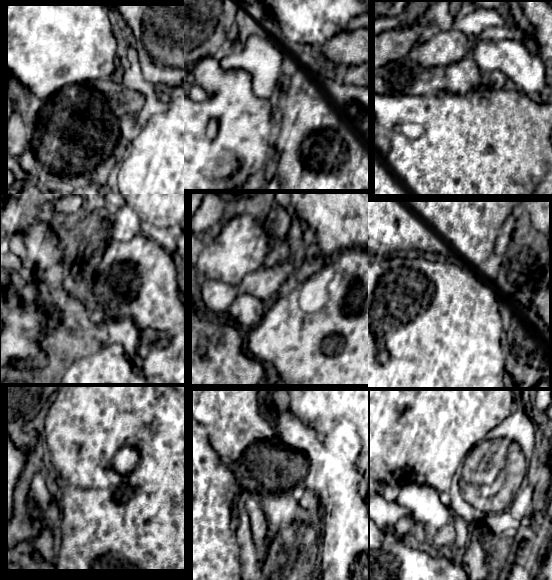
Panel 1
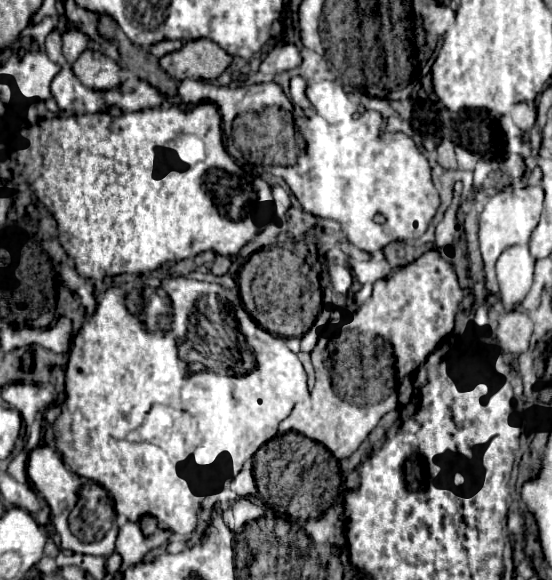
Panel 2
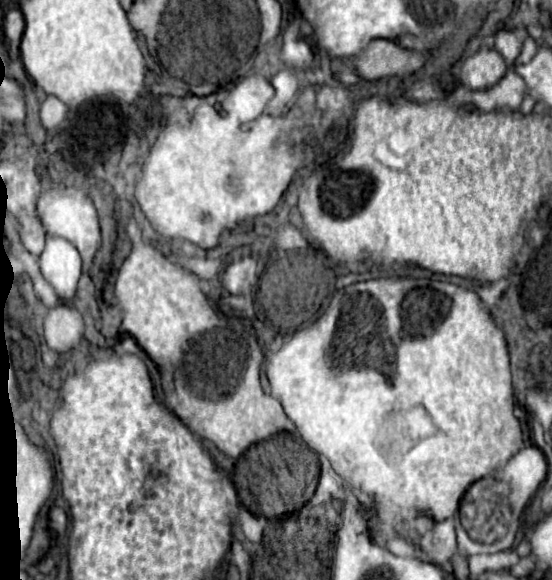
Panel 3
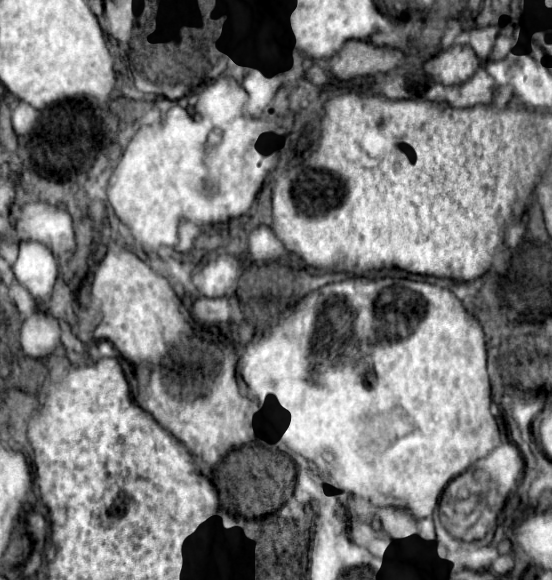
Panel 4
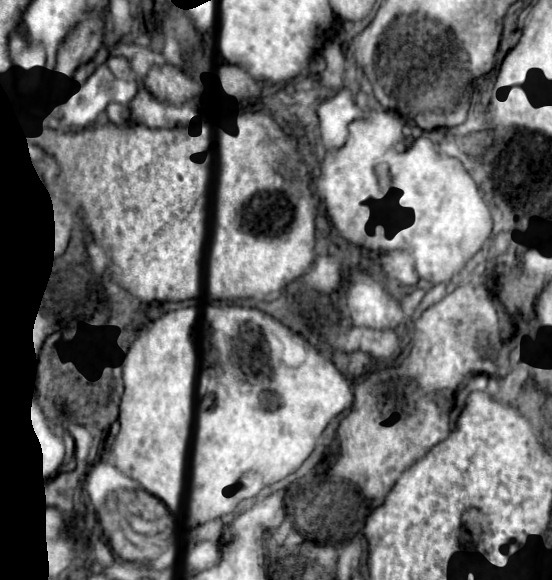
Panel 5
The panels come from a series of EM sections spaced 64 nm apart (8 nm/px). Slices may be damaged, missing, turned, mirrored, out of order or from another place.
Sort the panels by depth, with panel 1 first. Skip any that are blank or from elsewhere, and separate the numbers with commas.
1, 5, 4, 3, 2

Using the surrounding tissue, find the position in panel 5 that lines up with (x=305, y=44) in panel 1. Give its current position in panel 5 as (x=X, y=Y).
(x=270, y=79)

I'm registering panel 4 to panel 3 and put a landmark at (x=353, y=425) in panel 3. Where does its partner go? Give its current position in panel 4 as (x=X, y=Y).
(x=331, y=426)

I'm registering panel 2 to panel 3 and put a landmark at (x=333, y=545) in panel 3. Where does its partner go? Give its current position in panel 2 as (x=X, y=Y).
(x=239, y=546)

